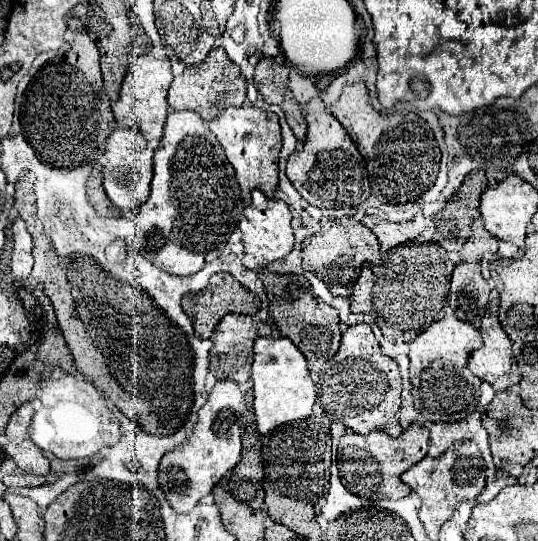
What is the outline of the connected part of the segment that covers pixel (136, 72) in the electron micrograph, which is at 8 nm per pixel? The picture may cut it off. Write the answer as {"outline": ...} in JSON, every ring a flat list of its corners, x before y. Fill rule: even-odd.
{"outline":[[146,53,142,57,138,57,124,83,122,83,122,91,120,91,120,99,112,105,112,113,118,125,122,127,132,127,138,129,148,141,152,139,160,139,162,137,162,129,164,129,164,119,168,113,168,103,166,103,166,95,172,83,172,63,168,57,154,57,152,53]]}

